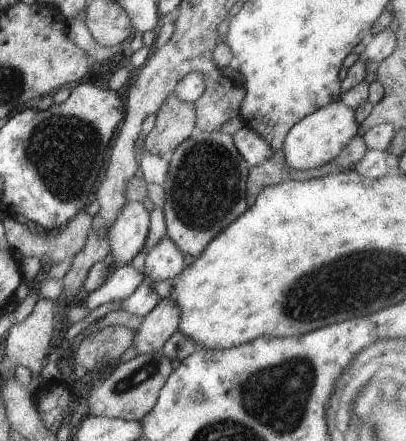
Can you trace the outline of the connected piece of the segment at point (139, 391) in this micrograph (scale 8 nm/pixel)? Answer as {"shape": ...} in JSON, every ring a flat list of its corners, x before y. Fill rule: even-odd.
{"shape":[[162,348,149,354,138,354,128,362,120,362,88,395,88,415,140,422,156,405,161,387,168,381,172,372,172,360,165,356]]}

